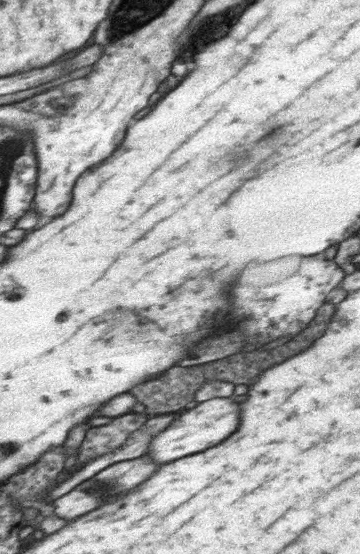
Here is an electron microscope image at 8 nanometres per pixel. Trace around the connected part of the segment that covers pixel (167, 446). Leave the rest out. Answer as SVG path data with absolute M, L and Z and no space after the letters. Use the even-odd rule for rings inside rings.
M211 398L197 403L195 407L183 410L163 432L159 432L147 448L147 456L155 464L165 464L195 452L201 452L209 446L219 444L237 428L237 402L231 398Z

